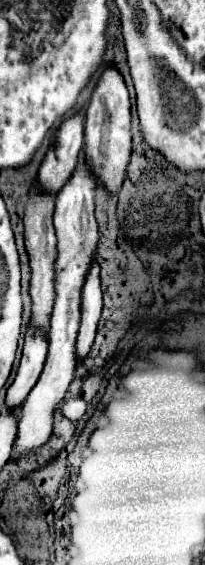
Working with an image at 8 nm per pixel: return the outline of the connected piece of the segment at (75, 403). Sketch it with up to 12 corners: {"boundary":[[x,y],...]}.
{"boundary":[[66,399],[60,407],[70,421],[86,417],[88,405],[82,399]]}

